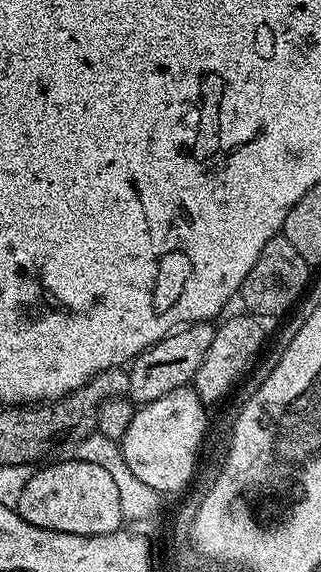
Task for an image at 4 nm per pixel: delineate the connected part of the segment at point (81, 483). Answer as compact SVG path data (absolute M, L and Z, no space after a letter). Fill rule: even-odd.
M73 458L62 460L59 464L49 464L42 466L47 468L39 467L31 471L20 494L16 510L24 522L81 536L112 534L123 527L120 490L116 490L116 482L112 482L110 475L101 466L92 466L92 462Z

